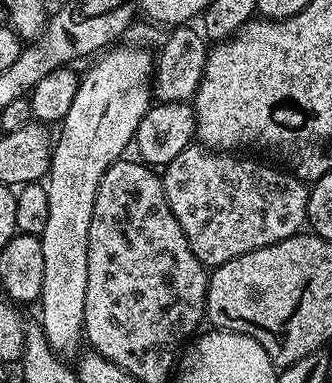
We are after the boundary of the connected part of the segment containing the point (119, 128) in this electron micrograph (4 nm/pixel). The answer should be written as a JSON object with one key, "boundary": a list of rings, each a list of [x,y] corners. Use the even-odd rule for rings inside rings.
{"boundary":[[[121,47],[102,52],[83,73],[71,111],[59,123],[61,134],[58,137],[56,134],[44,182],[47,223],[39,234],[43,247],[39,324],[53,352],[65,359],[78,352],[77,344],[82,344],[85,331],[87,239],[91,235],[91,215],[95,211],[99,183],[108,169],[126,156],[125,148],[134,144],[139,123],[151,104],[154,54],[145,49],[117,48]]]}

